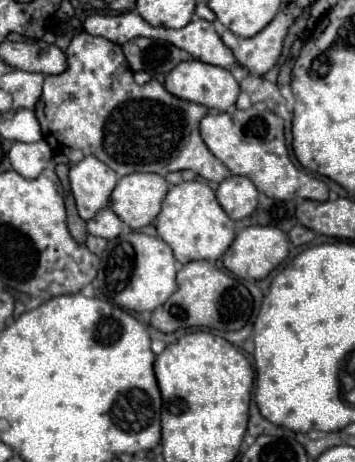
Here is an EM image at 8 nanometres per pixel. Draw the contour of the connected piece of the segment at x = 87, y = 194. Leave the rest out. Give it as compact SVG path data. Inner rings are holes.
M88 156L70 166L70 186L76 198L76 208L84 220L96 216L108 206L108 198L118 184L118 174L112 172L96 156Z

